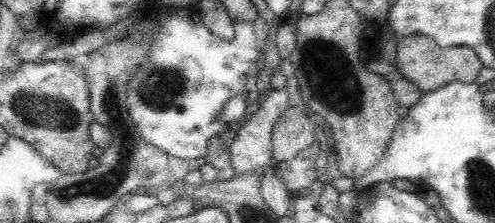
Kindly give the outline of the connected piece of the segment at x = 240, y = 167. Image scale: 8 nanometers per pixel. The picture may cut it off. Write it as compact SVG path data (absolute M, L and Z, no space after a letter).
M272 88L266 99L260 104L258 111L250 119L243 119L240 129L236 132L236 136L230 140L227 147L236 175L253 173L256 172L256 169L274 165L272 159L273 125L279 119L279 115L288 107L289 92L287 92L286 88Z

